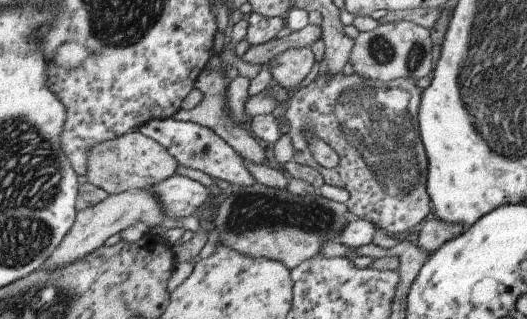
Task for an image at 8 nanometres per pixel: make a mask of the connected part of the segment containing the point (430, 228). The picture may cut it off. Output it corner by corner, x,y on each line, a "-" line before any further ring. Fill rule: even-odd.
433,213
426,217
421,230
418,232
417,247
427,254
432,254
446,241
466,230
461,224
446,224
439,221

